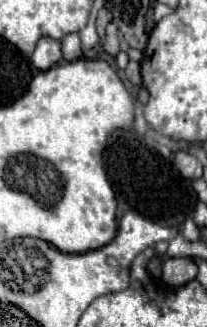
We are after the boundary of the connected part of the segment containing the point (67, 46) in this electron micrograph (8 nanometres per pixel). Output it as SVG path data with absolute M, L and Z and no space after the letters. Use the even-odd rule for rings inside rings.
M67 33L67 37L63 39L63 57L67 61L81 57L81 41L77 33Z

